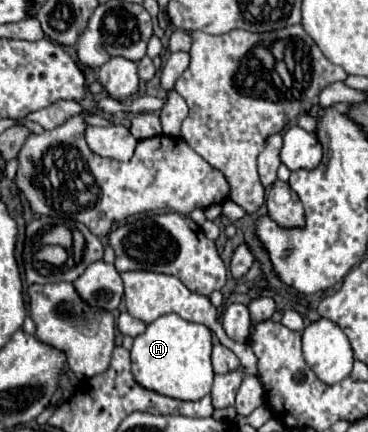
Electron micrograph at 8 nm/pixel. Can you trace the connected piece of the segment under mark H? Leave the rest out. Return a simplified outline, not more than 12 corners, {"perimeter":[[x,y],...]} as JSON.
{"perimeter":[[159,316],[131,348],[135,382],[177,400],[211,392],[211,330]]}

